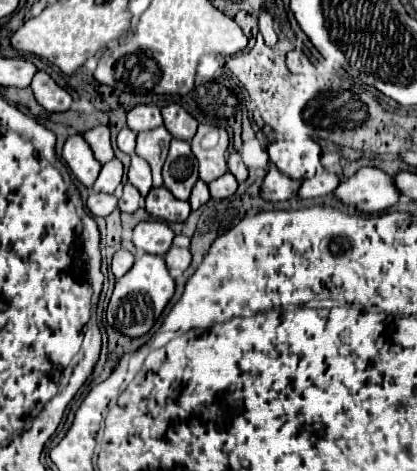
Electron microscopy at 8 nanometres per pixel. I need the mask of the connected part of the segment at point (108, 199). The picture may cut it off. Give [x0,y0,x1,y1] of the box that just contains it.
[87,192,117,216]

